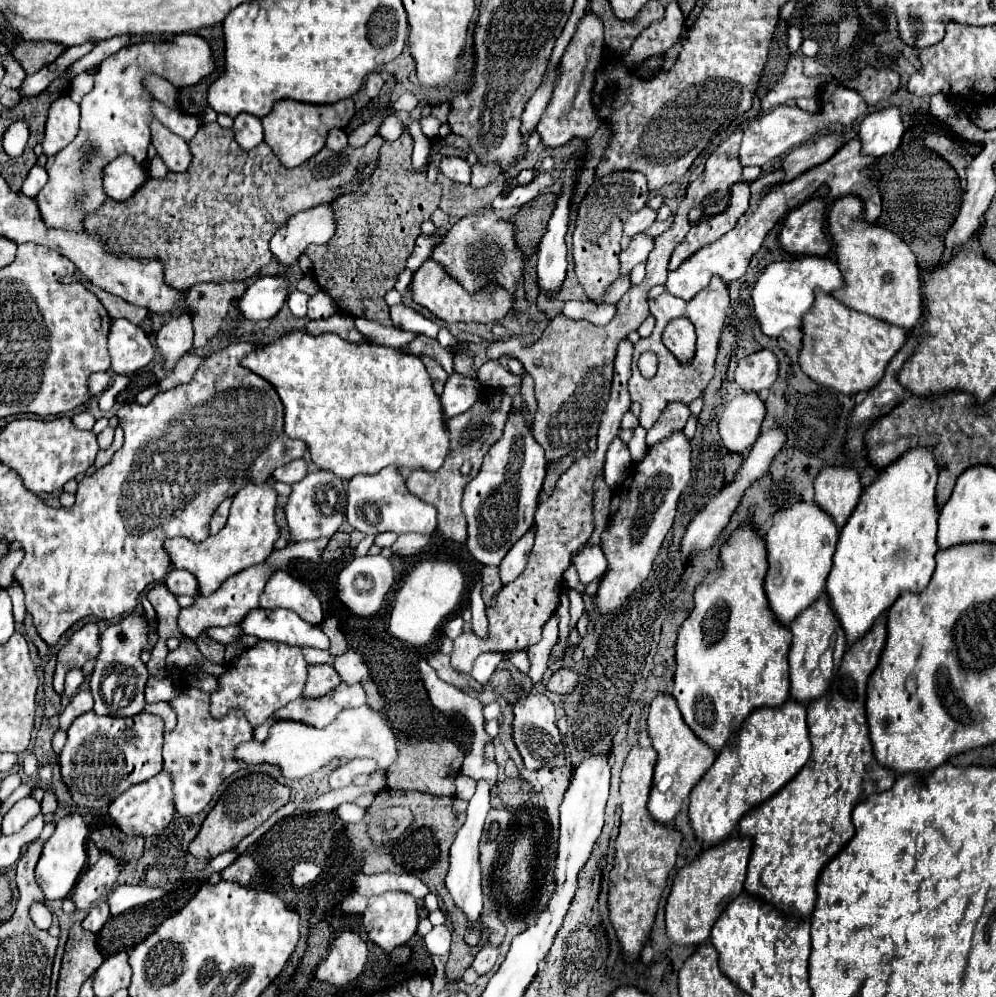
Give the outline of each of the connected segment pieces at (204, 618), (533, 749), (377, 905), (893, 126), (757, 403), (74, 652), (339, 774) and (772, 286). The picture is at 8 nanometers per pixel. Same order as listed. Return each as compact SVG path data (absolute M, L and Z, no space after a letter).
M267 562L255 564L243 572L239 572L237 576L229 578L215 594L203 598L199 596L197 602L191 608L183 608L179 614L179 630L187 636L187 638L197 638L205 628L211 626L231 626L231 624L241 624L243 618L255 610L261 608L259 606L259 596L267 584L267 580L277 572L277 566L267 566Z
M519 684L515 686L517 700L513 702L513 742L523 758L527 770L557 768L565 764L565 750L561 742L561 732L555 724L555 708L545 694L525 692Z
M385 892L369 896L369 906L363 914L363 928L373 944L391 952L405 944L417 932L417 900L405 892Z
M887 106L883 110L871 112L863 118L859 128L859 138L863 144L863 154L881 158L891 154L901 144L905 132L903 116L897 106Z
M757 394L735 396L719 418L719 436L727 452L745 452L759 436L765 418L765 404Z
M95 622L85 624L81 630L77 630L67 646L57 654L57 668L55 668L55 680L53 688L61 696L63 694L63 680L67 670L83 666L87 660L95 658L99 654L99 628Z
M351 760L331 772L329 788L345 788L351 784L351 778L355 778L359 774L371 774L375 770L377 770L377 766L371 760Z
M801 256L793 260L773 262L759 276L753 288L753 312L765 336L779 336L785 328L799 328L801 318L811 310L815 300L815 288L831 294L843 286L843 276L831 258Z

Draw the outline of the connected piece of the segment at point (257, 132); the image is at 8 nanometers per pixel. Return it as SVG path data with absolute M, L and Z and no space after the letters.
M239 114L239 116L235 118L233 132L235 132L235 138L237 138L237 142L239 142L239 146L241 146L243 150L251 150L251 148L255 148L257 144L263 142L261 120L255 118L255 116Z

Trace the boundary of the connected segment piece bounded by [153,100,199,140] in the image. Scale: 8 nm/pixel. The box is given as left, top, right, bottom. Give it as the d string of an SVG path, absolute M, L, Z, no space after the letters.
M153 100L153 114L163 126L167 126L173 134L177 134L185 140L191 140L195 136L195 132L199 130L199 122L195 116L181 114L179 110L169 110L159 100Z

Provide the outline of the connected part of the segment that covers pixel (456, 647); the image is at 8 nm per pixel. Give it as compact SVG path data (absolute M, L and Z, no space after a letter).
M623 340L619 344L617 358L615 358L611 396L599 422L597 450L577 460L557 480L553 494L539 504L535 514L535 546L531 550L527 570L515 582L501 588L501 592L497 594L497 602L487 608L487 620L489 620L487 638L479 638L473 630L467 630L453 640L453 652L449 658L451 658L451 668L457 670L459 674L471 672L471 662L483 652L503 652L503 654L517 652L541 640L543 624L555 614L559 606L559 596L561 596L559 586L563 586L563 572L571 564L571 554L579 550L595 530L595 522L593 522L595 480L599 474L603 474L605 452L609 444L615 440L615 436L619 434L619 422L631 404L629 390L627 390L627 382L631 378L631 356L633 356L633 344Z

